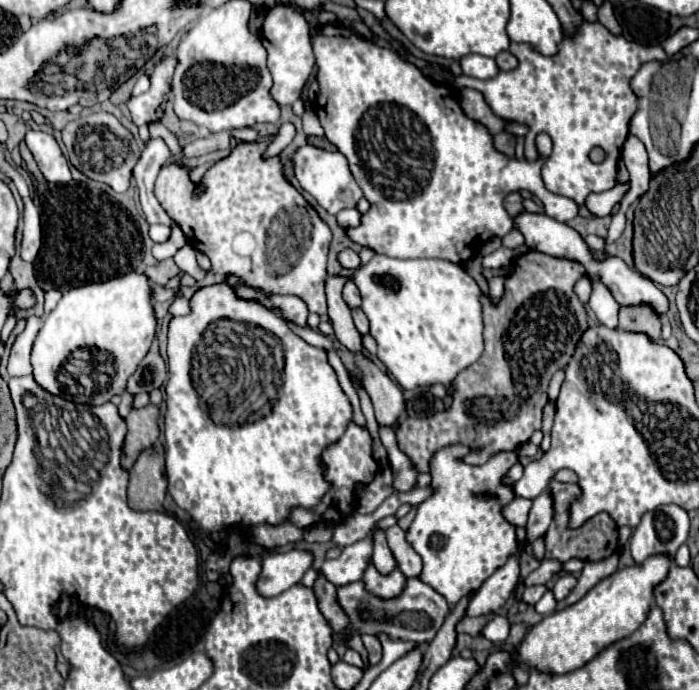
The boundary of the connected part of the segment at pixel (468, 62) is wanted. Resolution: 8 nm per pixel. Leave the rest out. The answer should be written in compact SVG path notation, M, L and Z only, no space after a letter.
M464 55L460 59L460 67L462 67L462 73L468 75L468 77L476 77L476 79L490 79L490 77L496 77L494 73L494 59L490 57L484 57L484 55Z

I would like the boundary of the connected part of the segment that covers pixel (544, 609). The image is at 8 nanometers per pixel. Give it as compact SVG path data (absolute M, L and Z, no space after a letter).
M548 589L548 591L544 593L544 597L534 605L534 609L536 609L540 615L550 615L550 613L556 611L556 599L554 599L554 595L552 595L550 589Z

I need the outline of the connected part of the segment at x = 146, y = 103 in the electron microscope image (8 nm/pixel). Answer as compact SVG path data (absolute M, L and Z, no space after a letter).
M176 55L164 57L150 75L150 89L138 97L128 101L128 109L132 113L132 121L140 125L148 125L152 121L162 119L166 111L166 103L170 101L172 91L172 75L176 69Z

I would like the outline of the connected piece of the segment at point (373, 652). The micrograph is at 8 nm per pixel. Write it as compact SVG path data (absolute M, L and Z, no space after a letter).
M364 635L362 643L364 643L366 651L368 651L368 663L376 665L382 659L382 645L380 645L380 641L374 635Z

